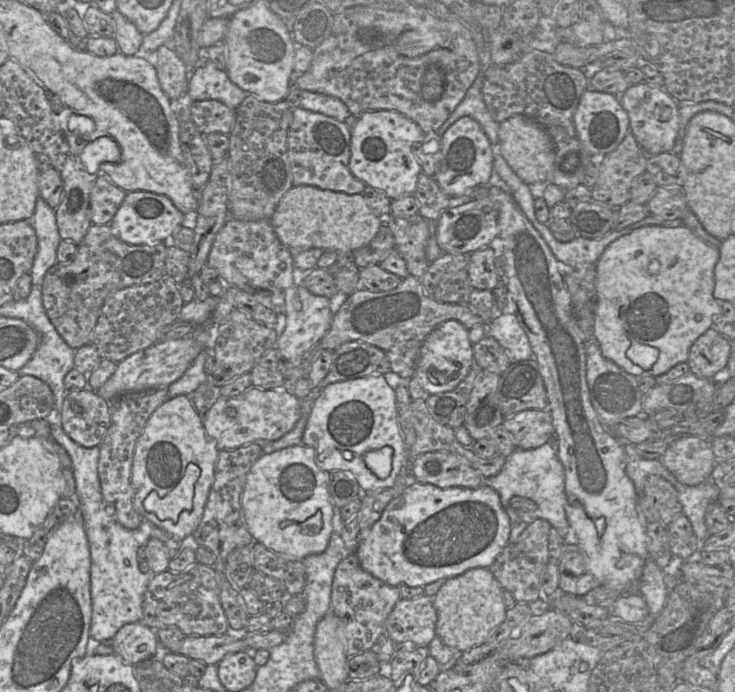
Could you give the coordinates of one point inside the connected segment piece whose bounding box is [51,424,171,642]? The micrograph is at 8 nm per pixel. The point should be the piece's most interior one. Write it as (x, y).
(117, 586)

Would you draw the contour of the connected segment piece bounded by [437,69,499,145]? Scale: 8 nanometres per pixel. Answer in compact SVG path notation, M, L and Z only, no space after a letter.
M480 69L462 101L437 130L440 137L442 137L446 130L460 117L469 116L479 123L492 145L497 143L499 123L492 118L484 103L482 96L483 77L483 71Z

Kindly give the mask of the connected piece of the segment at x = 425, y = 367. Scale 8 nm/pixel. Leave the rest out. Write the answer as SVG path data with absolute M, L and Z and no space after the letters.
M456 320L443 322L425 338L416 363L415 377L430 395L454 390L474 363L472 346L469 330L460 322Z

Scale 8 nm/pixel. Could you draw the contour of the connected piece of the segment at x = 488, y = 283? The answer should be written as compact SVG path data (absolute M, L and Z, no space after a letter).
M489 246L469 254L468 278L474 289L493 290L499 276L495 271L495 253Z

